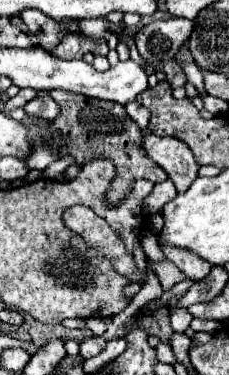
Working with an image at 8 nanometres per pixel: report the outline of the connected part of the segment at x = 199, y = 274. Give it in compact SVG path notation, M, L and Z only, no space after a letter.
M164 247L164 255L166 259L170 259L176 267L180 267L180 271L186 275L186 279L190 281L202 281L208 273L210 273L210 263L196 257L194 253L186 251L186 249L178 249L178 247Z

